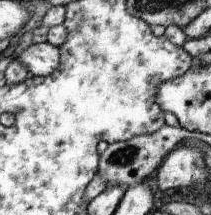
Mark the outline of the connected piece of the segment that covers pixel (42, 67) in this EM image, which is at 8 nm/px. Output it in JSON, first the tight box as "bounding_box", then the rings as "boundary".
{"bounding_box":[16,42,62,77],"boundary":[[[47,42],[33,43],[16,58],[30,76],[45,77],[59,69],[62,62],[59,47]]]}

